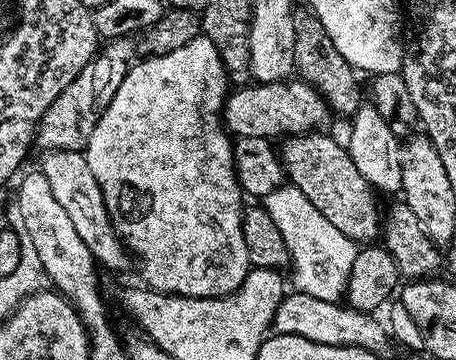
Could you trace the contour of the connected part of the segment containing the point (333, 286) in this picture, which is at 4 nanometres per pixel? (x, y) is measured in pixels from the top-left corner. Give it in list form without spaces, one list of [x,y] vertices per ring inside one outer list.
[[[297,189],[291,193],[292,199],[297,205],[294,213],[286,221],[280,219],[276,223],[288,246],[290,272],[292,271],[292,279],[296,282],[295,290],[331,303],[343,300],[349,290],[351,270],[354,269],[354,261],[358,250],[357,244],[350,237],[346,237],[346,233],[336,229],[304,194]]]

